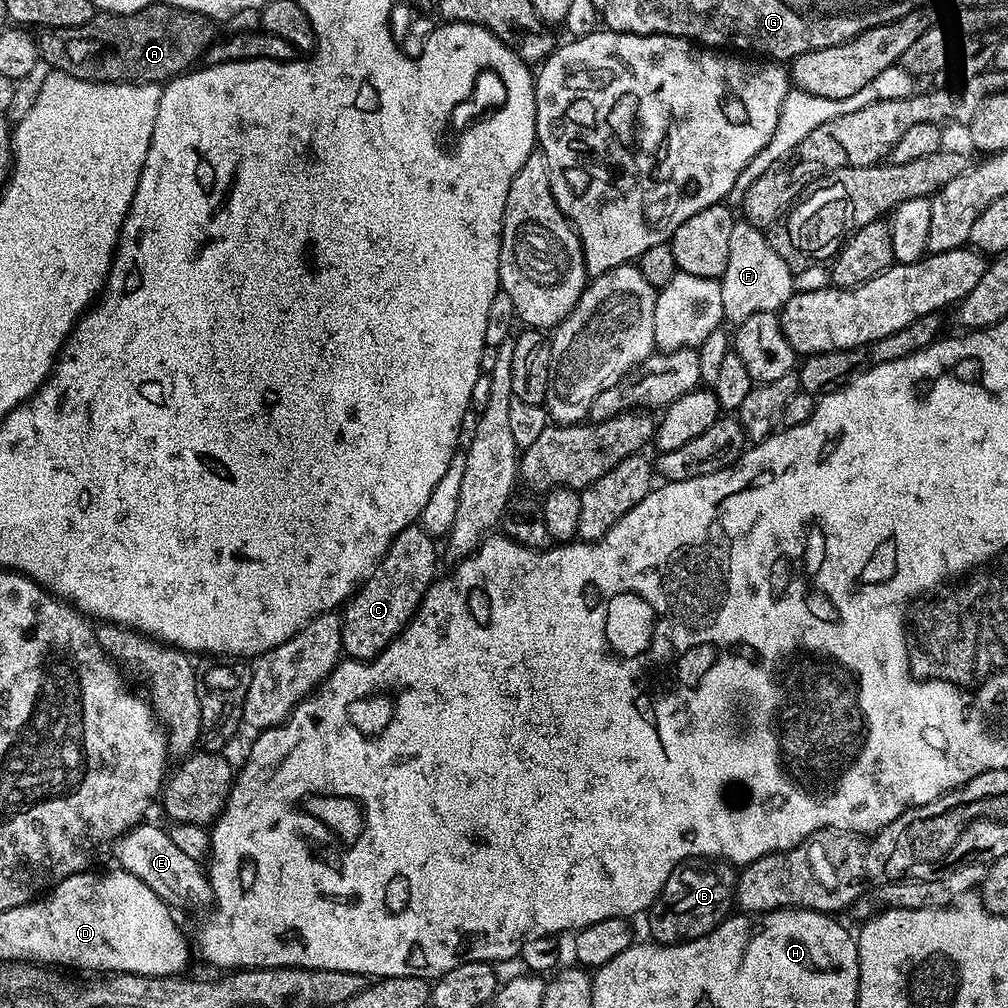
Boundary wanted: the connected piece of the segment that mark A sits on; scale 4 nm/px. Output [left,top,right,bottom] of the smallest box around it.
[38,2,213,84]

